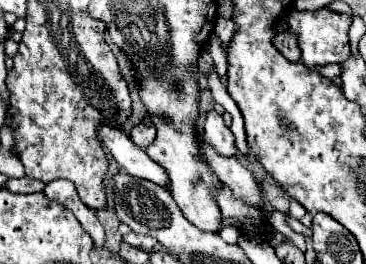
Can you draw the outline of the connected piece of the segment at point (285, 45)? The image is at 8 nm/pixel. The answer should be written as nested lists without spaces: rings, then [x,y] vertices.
[[[283,31],[283,33],[277,33],[273,37],[273,45],[289,59],[289,61],[299,61],[301,57],[301,51],[297,47],[297,37],[289,31]]]

